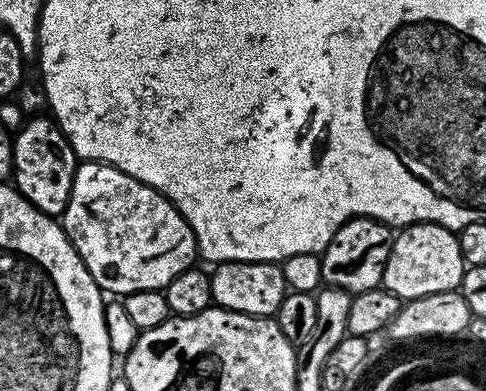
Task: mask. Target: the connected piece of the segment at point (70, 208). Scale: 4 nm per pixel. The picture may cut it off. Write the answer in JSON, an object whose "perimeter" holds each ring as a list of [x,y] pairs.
{"perimeter":[[[83,160],[76,165],[73,188],[61,215],[61,225],[99,289],[111,296],[146,290],[166,291],[168,284],[181,276],[181,272],[192,269],[194,262],[191,261],[197,258],[195,234],[179,209],[161,191],[107,162]]]}

